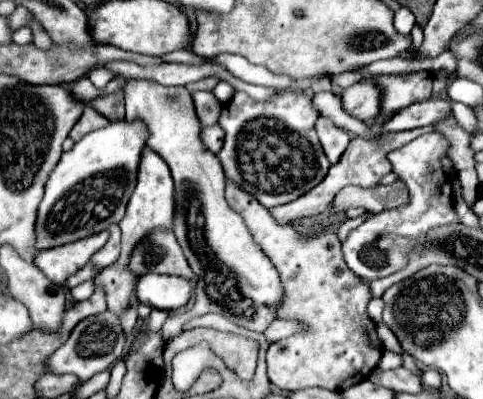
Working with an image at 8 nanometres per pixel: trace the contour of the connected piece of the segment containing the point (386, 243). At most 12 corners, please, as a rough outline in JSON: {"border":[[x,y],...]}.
{"border":[[447,137],[387,155],[409,203],[369,215],[343,243],[363,281],[407,265],[431,229],[459,223],[441,165]]}

